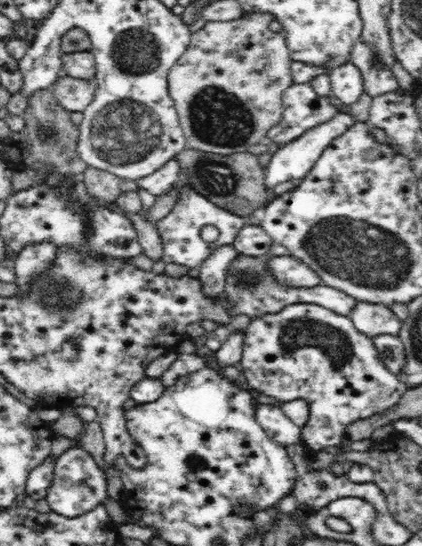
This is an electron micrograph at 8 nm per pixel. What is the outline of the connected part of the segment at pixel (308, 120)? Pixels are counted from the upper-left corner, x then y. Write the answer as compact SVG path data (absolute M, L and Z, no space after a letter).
M309 82L292 83L282 93L281 99L282 106L286 106L281 118L282 126L274 125L274 130L266 134L279 147L298 139L310 128L332 120L340 111L327 97L318 94Z

